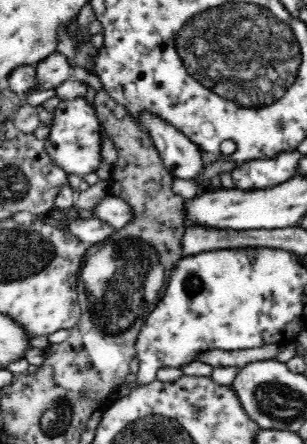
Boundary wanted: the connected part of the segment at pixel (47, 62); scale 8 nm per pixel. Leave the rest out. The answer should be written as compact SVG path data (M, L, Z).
M55 51L35 65L35 86L33 86L31 90L44 91L53 88L56 89L58 86L61 86L65 80L72 78L69 72L71 72L69 60L67 60L65 55Z

